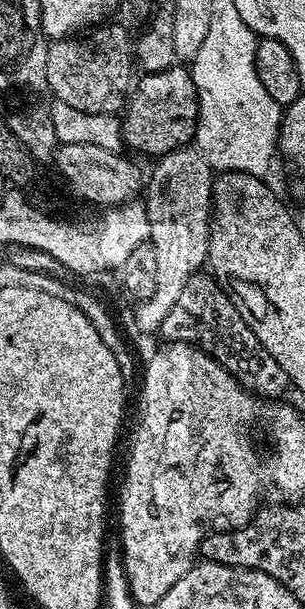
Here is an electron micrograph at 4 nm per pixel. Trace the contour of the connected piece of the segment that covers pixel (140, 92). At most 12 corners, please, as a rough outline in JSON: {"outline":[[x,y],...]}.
{"outline":[[189,68],[147,73],[121,118],[125,148],[157,159],[189,146],[198,96]]}

